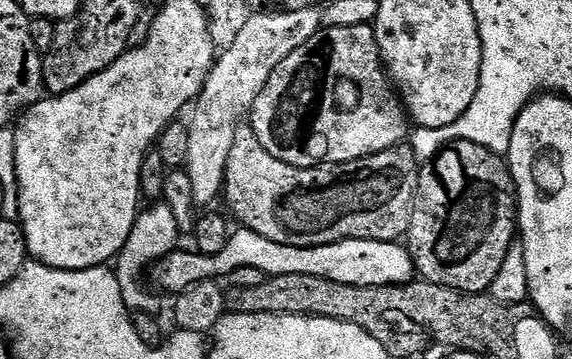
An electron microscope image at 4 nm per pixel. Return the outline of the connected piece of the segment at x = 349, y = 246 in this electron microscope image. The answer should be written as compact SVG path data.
M237 228L230 233L227 244L215 255L205 255L196 249L177 248L151 267L151 276L169 293L182 294L187 288L204 282L228 279L235 268L256 268L270 278L275 276L323 276L323 280L335 280L335 284L351 284L355 288L376 286L405 286L414 281L415 267L408 249L401 242L383 240L339 240L322 246L292 246L275 244L259 232Z

